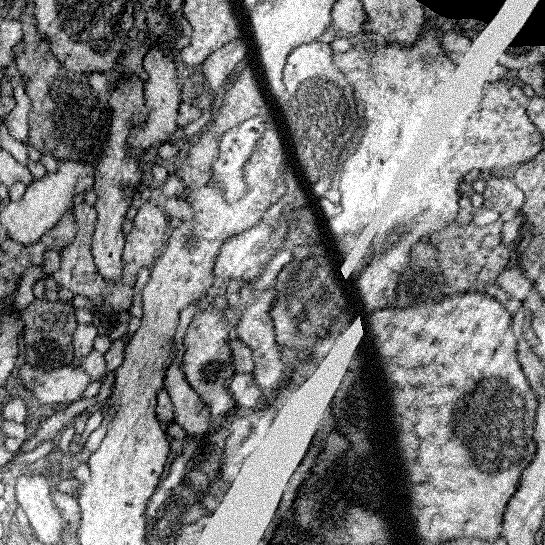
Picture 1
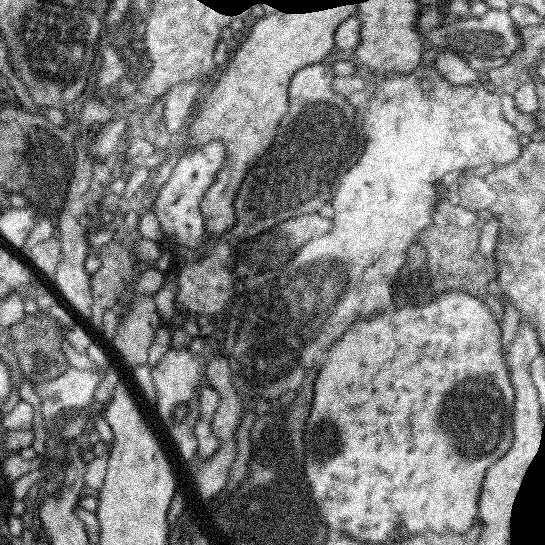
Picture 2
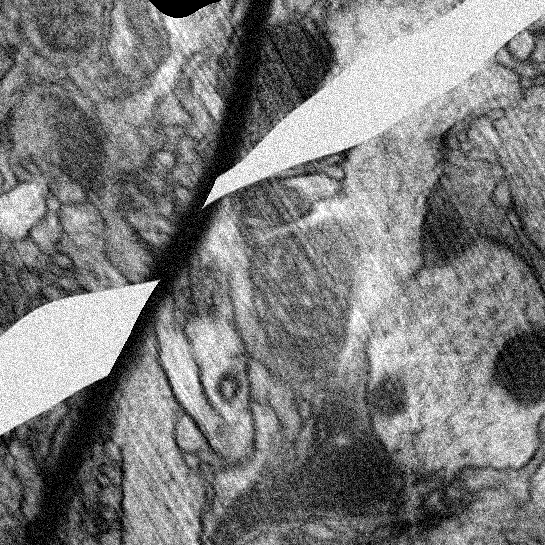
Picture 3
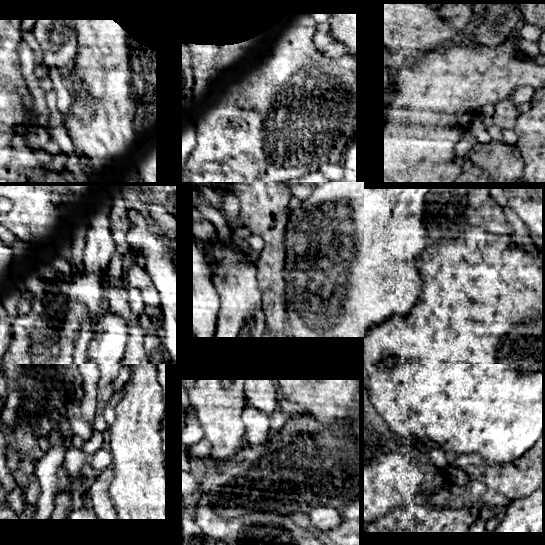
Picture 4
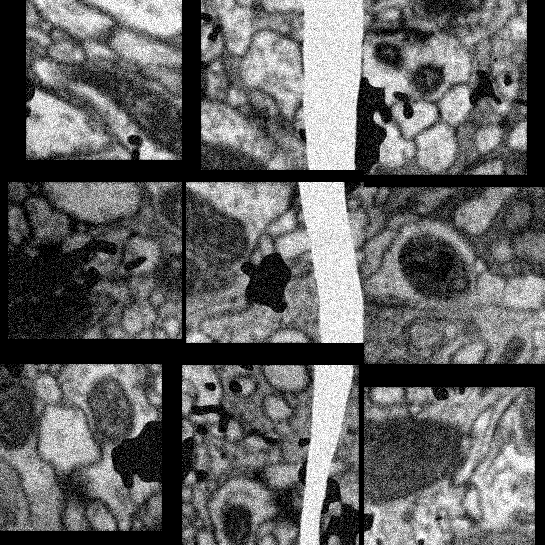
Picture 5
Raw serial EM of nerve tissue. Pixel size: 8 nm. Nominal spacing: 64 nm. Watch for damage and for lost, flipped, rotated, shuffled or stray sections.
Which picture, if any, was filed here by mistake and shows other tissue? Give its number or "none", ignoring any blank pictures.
5

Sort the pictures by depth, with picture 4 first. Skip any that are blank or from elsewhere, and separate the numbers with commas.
4, 3, 2, 1

